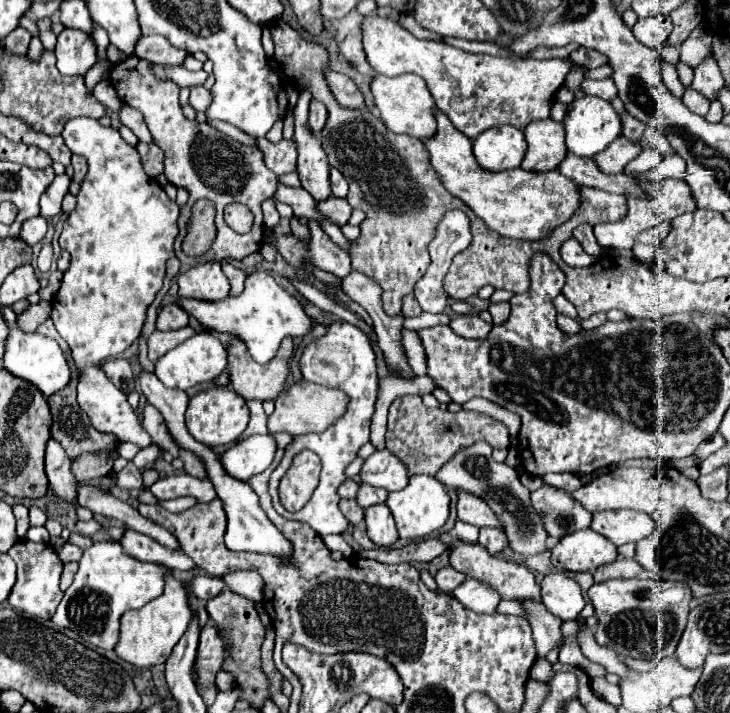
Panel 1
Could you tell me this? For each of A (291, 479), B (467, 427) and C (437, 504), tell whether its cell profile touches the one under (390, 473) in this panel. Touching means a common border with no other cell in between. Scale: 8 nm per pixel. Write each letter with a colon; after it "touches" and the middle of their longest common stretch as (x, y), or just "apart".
A: apart
B: touches (399, 460)
C: touches (403, 488)

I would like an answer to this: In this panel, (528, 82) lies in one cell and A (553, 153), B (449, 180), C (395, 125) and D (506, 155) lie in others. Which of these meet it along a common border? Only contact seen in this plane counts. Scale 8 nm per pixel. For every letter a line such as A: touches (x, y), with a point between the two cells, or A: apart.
A: touches (535, 120)
B: touches (453, 126)
C: touches (417, 75)
D: touches (499, 125)

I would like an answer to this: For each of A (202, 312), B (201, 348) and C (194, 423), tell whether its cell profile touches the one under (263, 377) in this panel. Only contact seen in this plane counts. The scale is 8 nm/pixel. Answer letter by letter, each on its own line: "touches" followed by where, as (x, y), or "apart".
A: touches (251, 355)
B: touches (226, 359)
C: touches (238, 393)

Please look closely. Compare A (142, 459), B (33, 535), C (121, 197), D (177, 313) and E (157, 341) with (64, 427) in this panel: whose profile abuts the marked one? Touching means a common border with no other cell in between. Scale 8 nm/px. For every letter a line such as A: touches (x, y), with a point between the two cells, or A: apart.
A: apart
B: apart
C: touches (77, 400)
D: apart
E: apart

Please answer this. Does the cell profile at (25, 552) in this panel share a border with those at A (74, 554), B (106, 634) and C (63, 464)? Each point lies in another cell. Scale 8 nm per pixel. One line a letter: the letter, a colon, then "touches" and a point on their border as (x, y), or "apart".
A: touches (59, 556)
B: touches (57, 606)
C: apart

